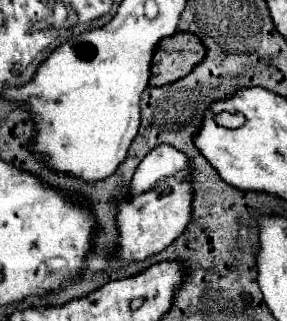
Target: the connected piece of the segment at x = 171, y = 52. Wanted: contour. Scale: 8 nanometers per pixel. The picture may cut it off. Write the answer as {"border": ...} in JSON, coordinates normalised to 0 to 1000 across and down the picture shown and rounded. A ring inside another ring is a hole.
{"border":[[[613,100],[571,118],[530,174],[523,268],[571,268],[662,231],[718,181],[718,150],[669,100]]]}

